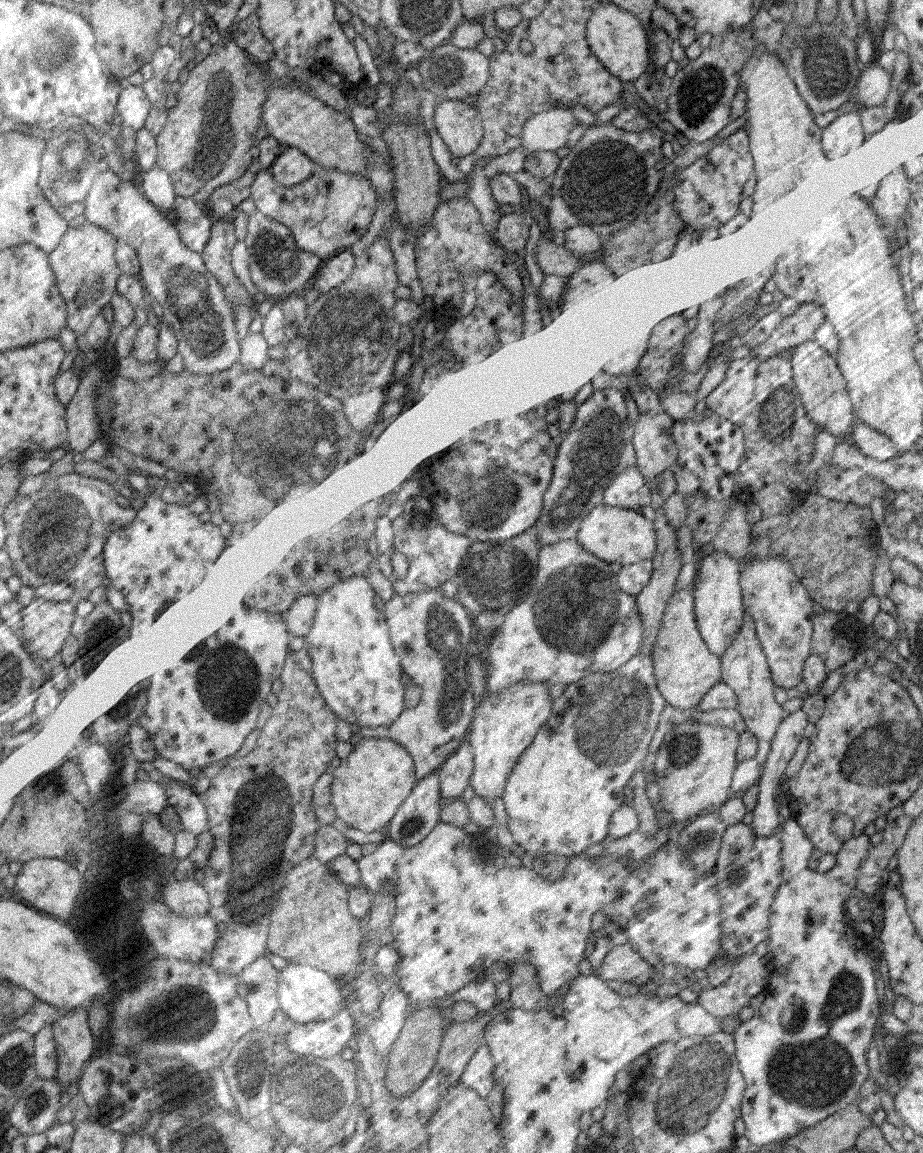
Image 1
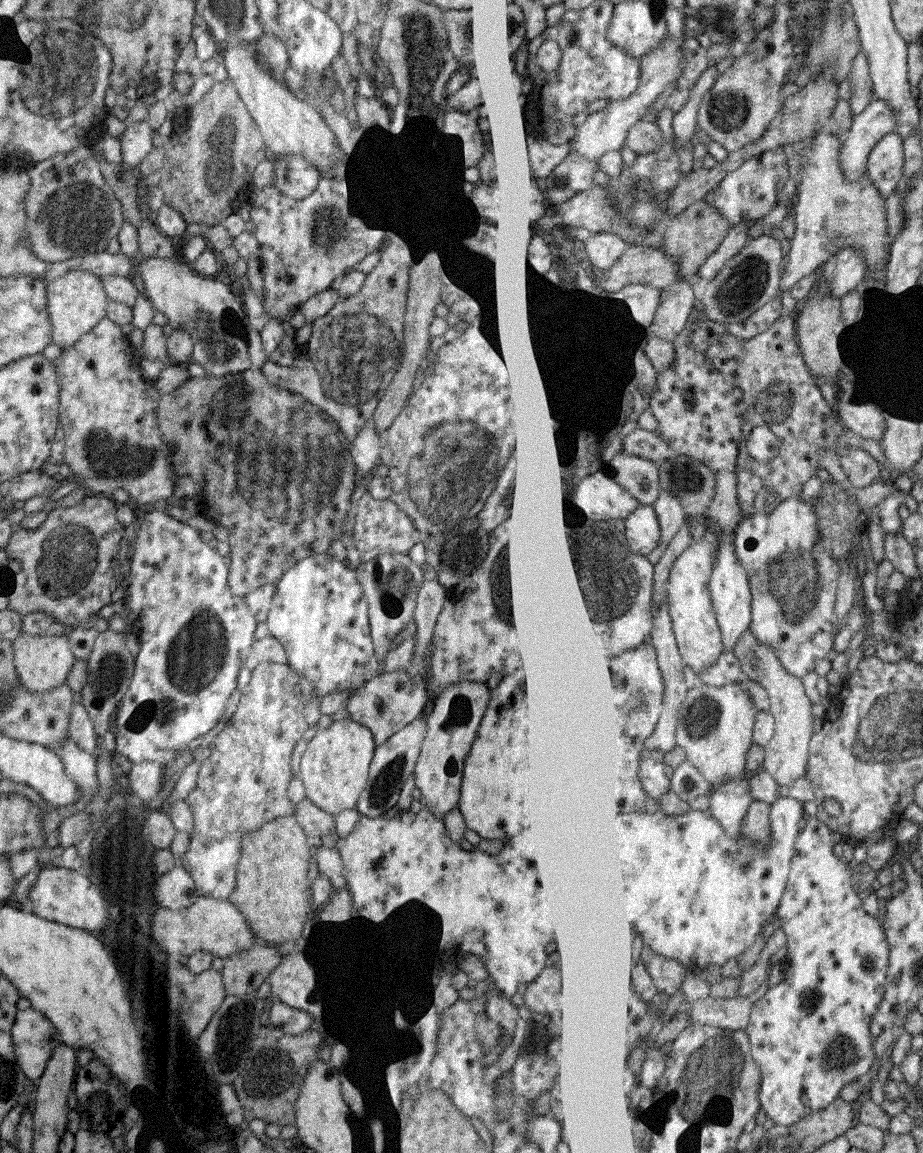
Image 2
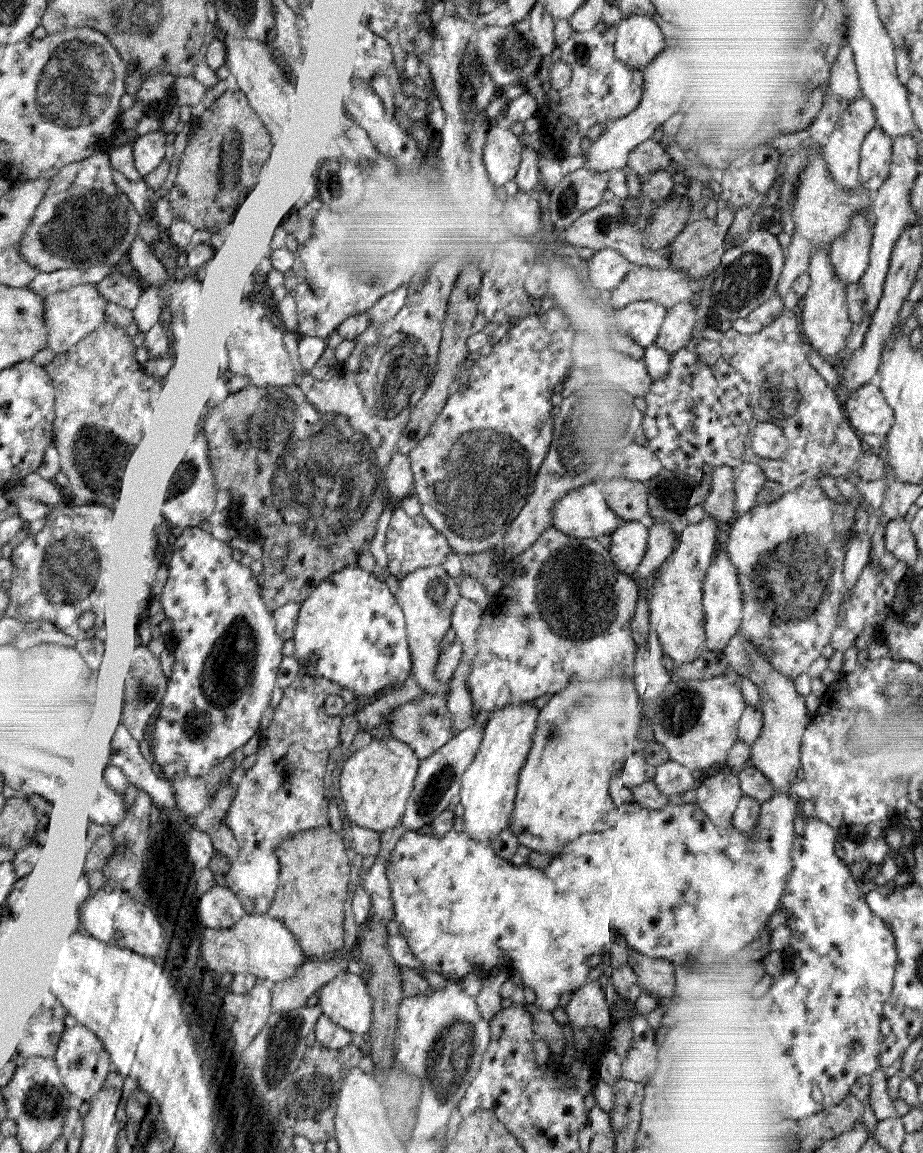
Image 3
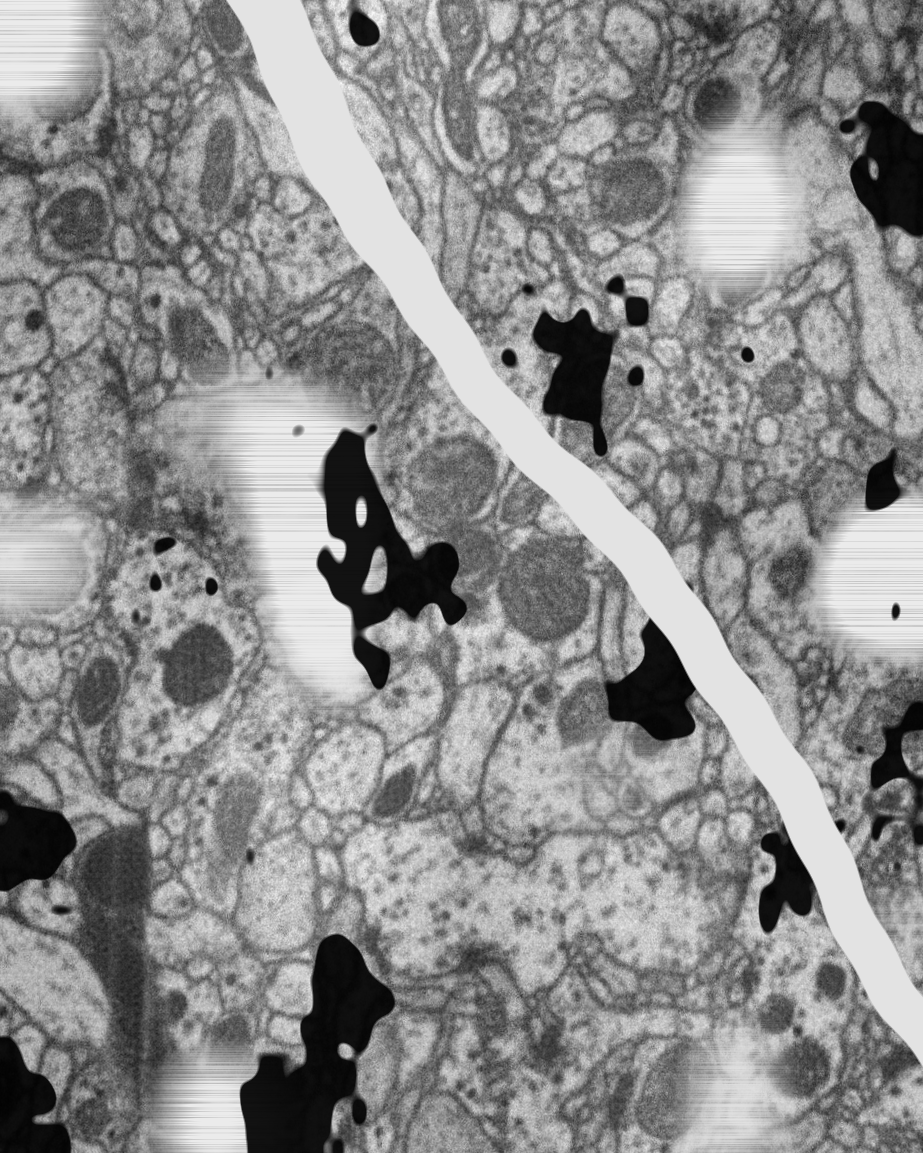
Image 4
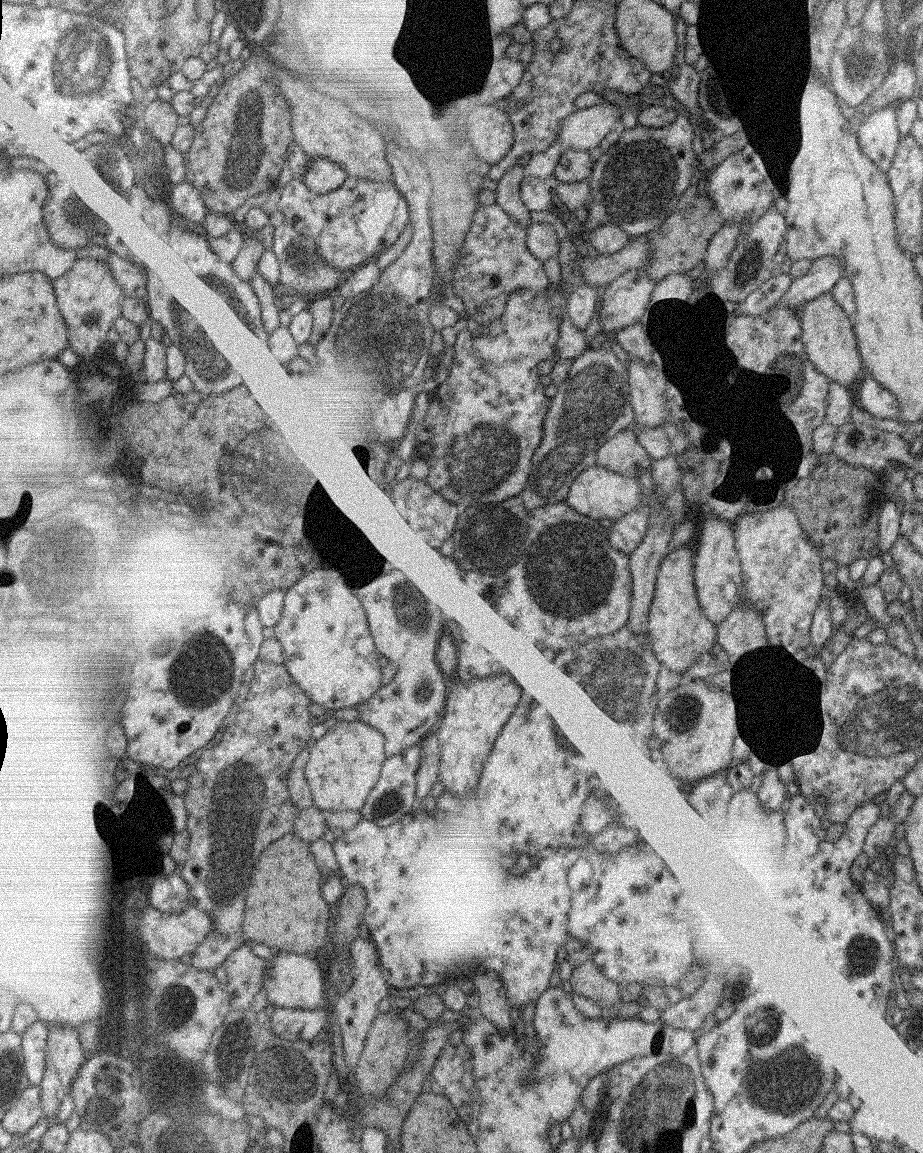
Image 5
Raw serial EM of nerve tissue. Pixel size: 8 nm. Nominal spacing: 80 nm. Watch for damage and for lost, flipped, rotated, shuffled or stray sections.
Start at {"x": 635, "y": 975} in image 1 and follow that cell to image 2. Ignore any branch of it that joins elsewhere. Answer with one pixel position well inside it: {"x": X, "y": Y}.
{"x": 668, "y": 976}

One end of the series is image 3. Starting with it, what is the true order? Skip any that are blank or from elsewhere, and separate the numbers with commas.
3, 2, 4, 5, 1

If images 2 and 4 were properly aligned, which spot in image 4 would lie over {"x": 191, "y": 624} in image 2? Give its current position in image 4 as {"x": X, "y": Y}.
{"x": 189, "y": 636}

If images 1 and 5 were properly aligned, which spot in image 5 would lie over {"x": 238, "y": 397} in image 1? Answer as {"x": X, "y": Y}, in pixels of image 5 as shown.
{"x": 234, "y": 421}

